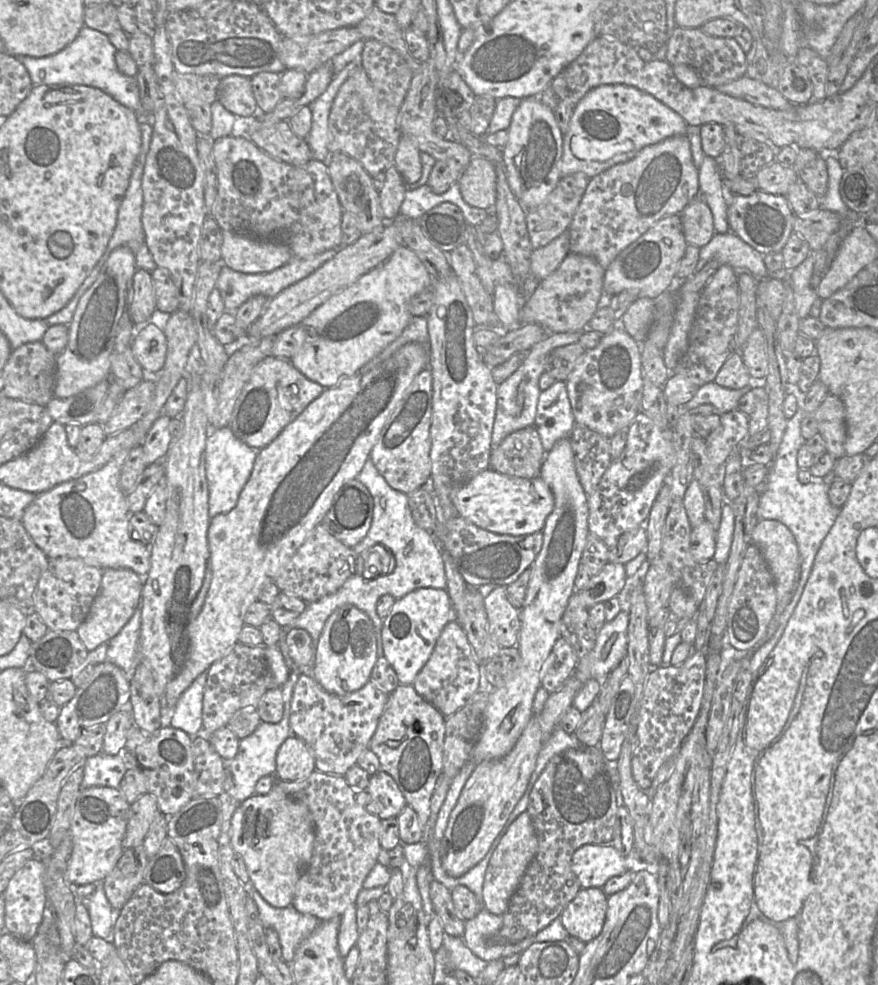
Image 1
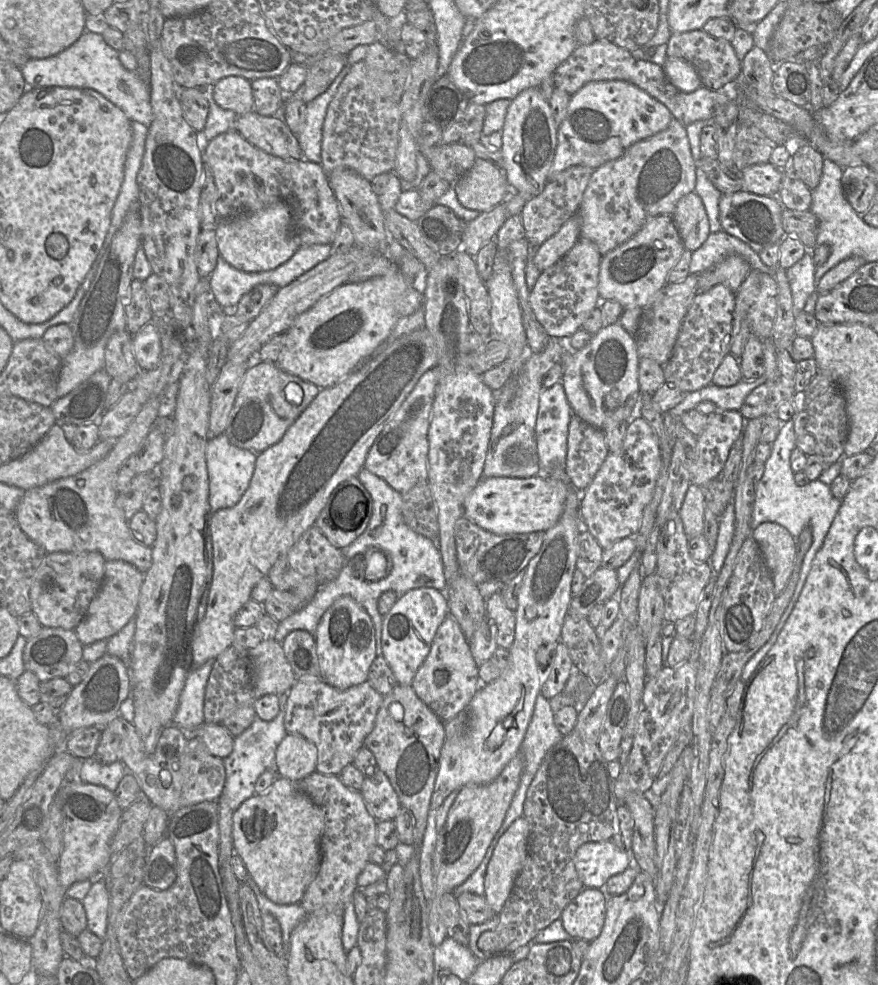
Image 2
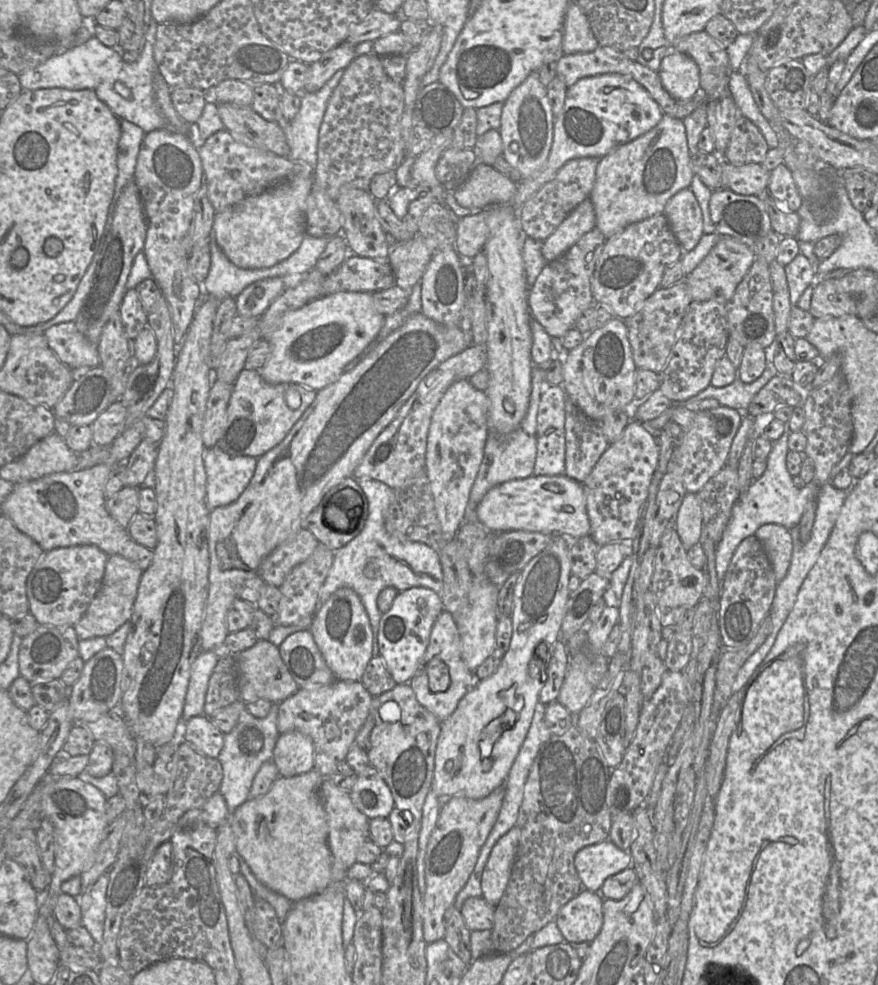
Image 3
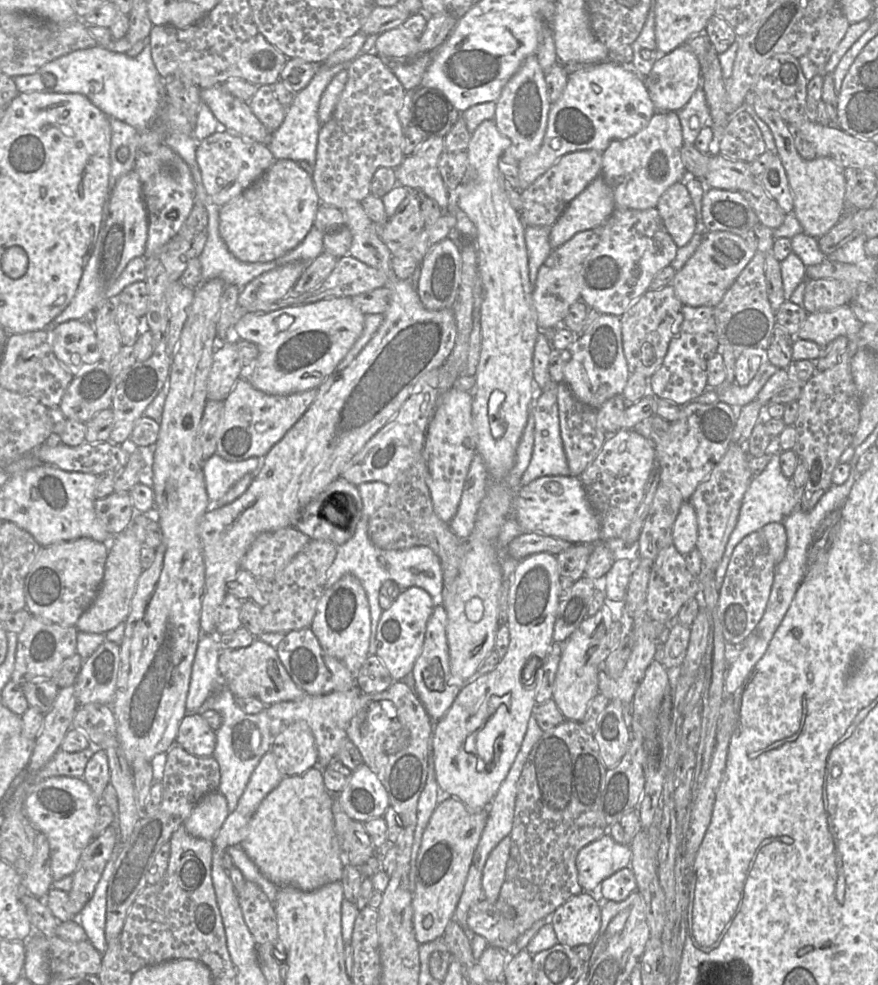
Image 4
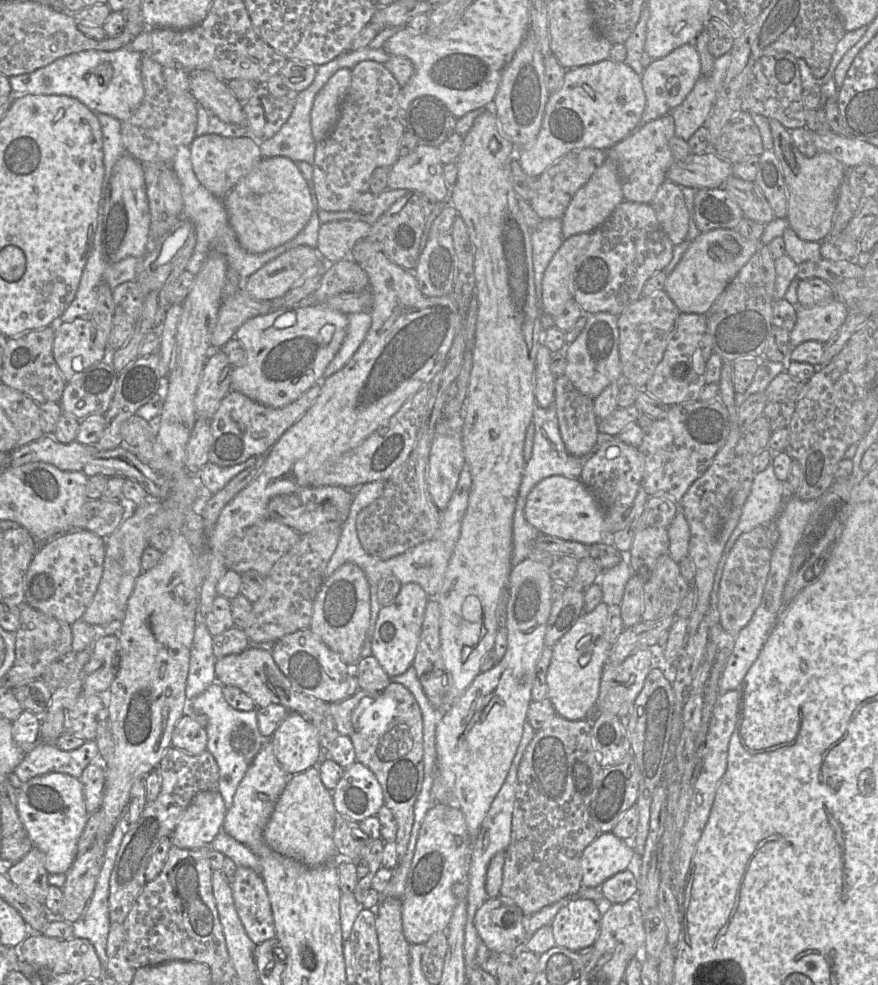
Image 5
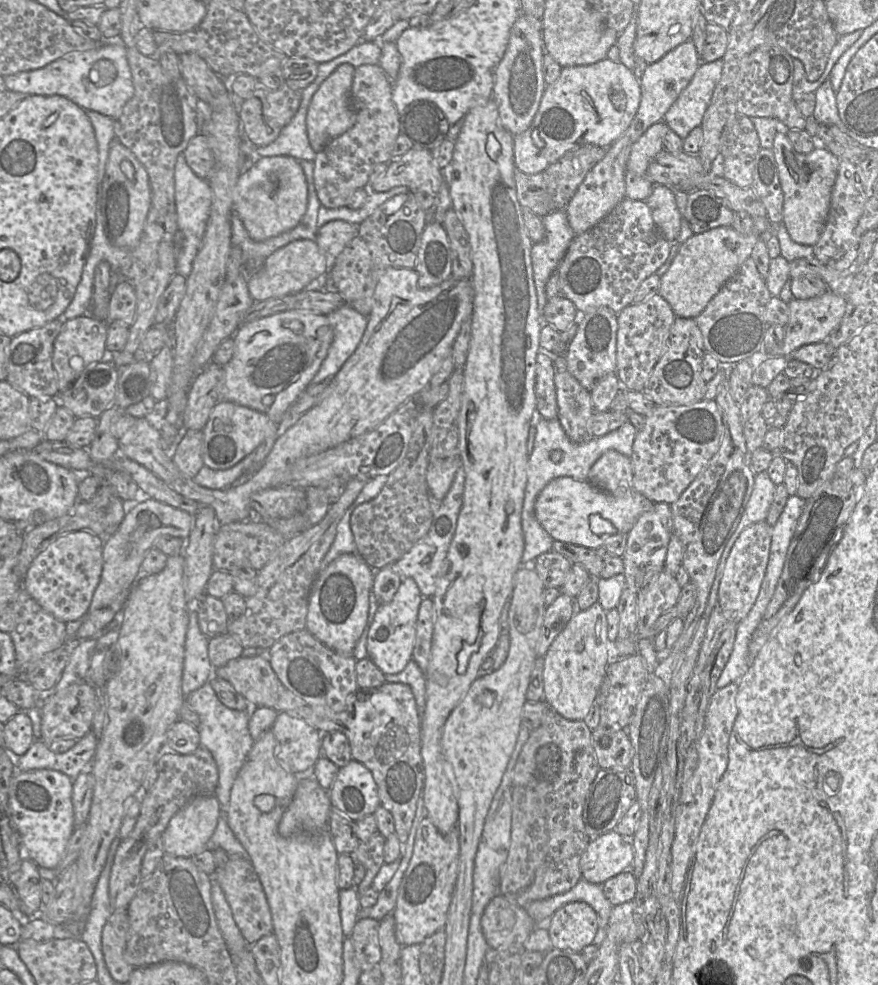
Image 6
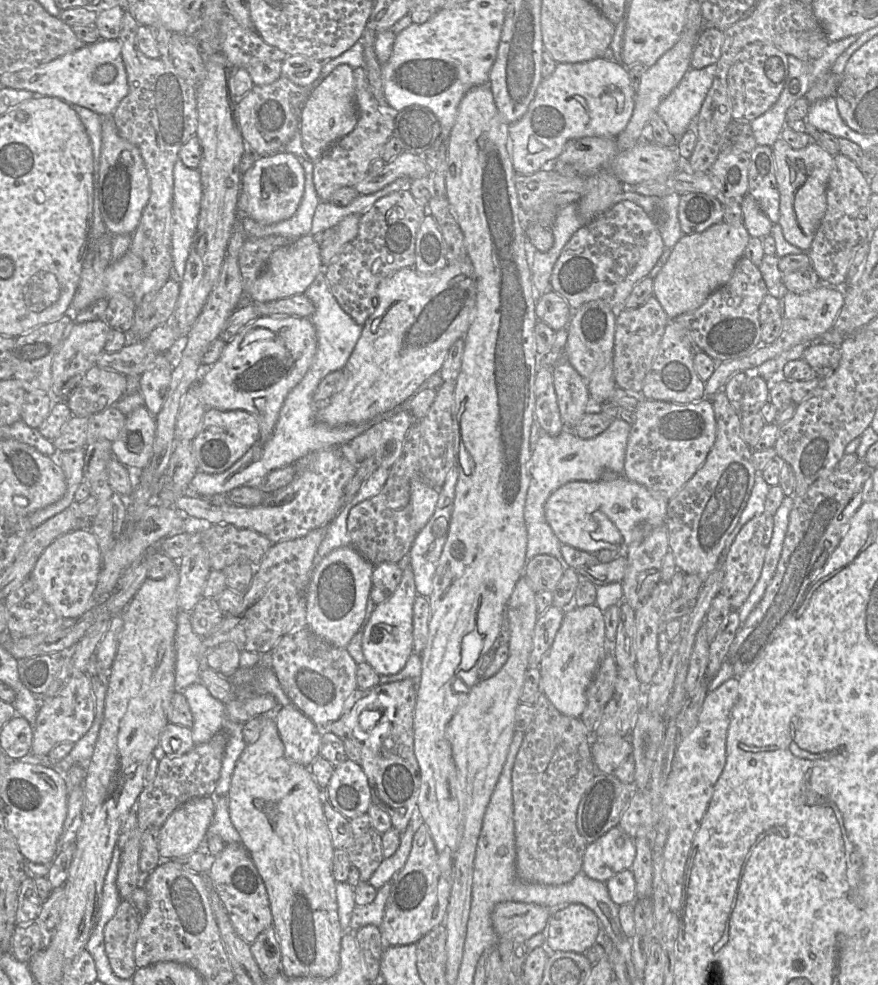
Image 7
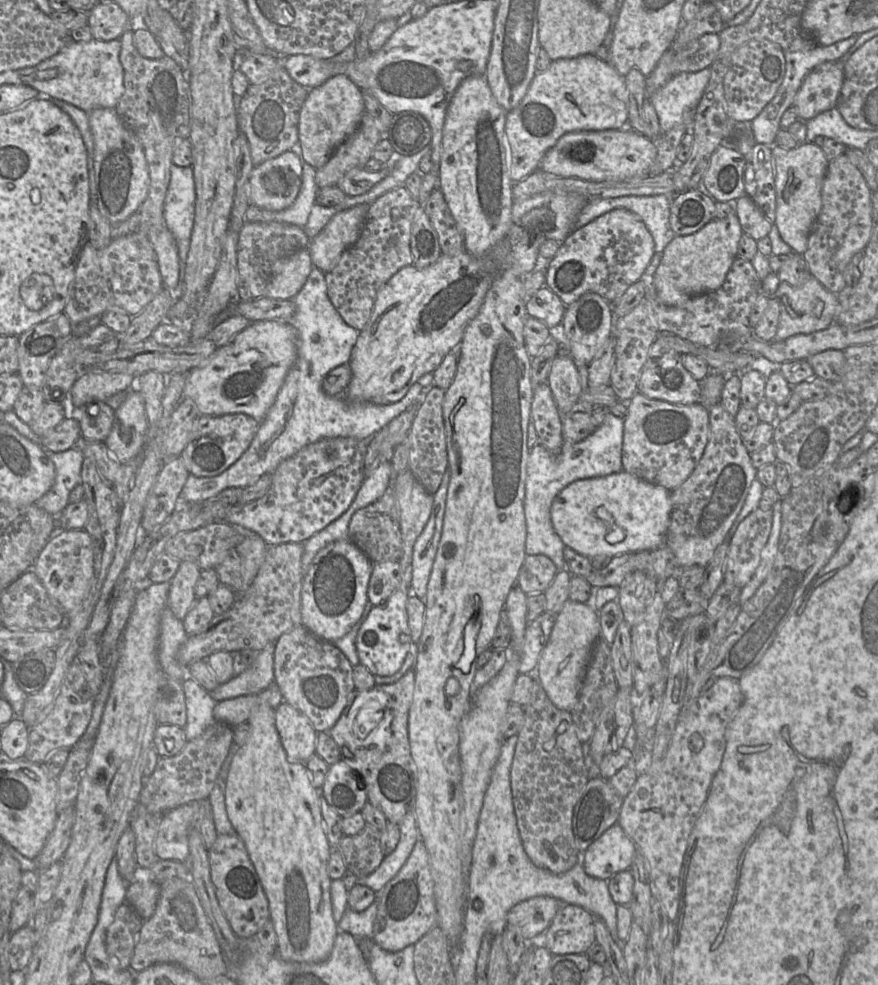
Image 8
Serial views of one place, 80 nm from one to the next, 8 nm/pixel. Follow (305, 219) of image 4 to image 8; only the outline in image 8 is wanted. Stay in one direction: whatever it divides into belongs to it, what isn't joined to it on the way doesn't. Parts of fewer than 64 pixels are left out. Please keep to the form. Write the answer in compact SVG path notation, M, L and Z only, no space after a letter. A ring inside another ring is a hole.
M286 151L253 168L249 176L249 204L271 211L284 210L295 201L301 184L301 159L294 151Z

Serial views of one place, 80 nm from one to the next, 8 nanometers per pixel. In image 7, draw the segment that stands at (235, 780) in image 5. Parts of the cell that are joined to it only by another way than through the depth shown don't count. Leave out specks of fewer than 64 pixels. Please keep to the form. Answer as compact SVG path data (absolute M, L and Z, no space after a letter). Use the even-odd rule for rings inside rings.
M199 680L181 690L186 698L193 716L192 738L195 745L208 742L216 733L224 732L228 737L225 753L222 761L220 778L215 789L218 796L228 796L232 774L236 763L246 748L247 744L243 738L243 724L231 720L226 713L225 704L211 695L207 687Z

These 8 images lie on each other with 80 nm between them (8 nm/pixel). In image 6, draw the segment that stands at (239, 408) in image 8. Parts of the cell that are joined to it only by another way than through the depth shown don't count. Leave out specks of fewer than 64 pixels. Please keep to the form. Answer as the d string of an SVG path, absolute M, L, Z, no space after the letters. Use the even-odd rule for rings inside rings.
M287 310L241 324L233 336L234 354L225 364L220 400L233 402L267 414L276 423L276 433L253 452L253 462L232 484L242 485L263 466L277 439L278 424L290 406L311 384L333 341L328 315Z

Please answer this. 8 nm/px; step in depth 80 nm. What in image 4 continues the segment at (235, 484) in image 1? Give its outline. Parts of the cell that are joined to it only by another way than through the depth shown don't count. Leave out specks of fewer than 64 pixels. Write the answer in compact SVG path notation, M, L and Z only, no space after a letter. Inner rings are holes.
M215 453L204 461L202 470L209 501L216 501L223 497L244 475L255 474L260 468L262 459L252 457L233 462Z

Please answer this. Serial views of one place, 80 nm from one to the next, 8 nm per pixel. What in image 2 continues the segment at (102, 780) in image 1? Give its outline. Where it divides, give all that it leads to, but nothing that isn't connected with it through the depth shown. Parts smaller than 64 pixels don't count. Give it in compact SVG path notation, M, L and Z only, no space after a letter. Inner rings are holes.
M95 757L83 759L79 769L79 781L99 785L115 791L128 770L120 760L104 764Z

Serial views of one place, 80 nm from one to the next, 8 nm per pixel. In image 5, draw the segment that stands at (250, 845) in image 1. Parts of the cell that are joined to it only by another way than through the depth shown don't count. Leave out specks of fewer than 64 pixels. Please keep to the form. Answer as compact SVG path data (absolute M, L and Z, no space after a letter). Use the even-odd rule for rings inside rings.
M313 766L289 778L264 828L263 836L275 852L309 867L321 866L338 856L333 839L337 814L332 793L324 786L318 766Z

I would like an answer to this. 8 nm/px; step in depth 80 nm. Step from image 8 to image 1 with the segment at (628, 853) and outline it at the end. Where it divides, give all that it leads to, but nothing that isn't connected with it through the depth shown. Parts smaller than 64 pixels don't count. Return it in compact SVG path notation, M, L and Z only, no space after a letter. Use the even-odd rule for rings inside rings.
M611 844L583 845L571 859L571 868L582 888L602 888L611 877L638 867L632 864L632 857L621 855Z

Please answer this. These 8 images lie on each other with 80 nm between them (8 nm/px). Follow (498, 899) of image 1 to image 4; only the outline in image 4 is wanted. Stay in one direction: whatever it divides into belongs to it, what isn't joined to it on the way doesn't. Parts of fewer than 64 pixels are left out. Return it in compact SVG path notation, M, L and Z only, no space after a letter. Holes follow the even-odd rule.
M507 836L490 853L482 875L484 899L495 904L505 881L507 863L510 857L511 837Z

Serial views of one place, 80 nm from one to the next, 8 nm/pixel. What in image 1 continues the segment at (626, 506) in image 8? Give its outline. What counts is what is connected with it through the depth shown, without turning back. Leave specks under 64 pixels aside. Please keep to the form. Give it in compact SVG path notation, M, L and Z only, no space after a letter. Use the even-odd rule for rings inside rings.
M485 469L467 484L454 490L451 500L460 517L479 528L512 536L542 532L547 517L554 509L554 495L541 477L518 478Z

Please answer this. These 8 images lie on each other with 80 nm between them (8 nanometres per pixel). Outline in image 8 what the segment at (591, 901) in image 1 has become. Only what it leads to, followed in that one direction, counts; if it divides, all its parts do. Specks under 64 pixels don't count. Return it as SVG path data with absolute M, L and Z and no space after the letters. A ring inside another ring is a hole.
M562 905L547 928L544 946L553 955L587 953L596 943L594 918L580 906Z

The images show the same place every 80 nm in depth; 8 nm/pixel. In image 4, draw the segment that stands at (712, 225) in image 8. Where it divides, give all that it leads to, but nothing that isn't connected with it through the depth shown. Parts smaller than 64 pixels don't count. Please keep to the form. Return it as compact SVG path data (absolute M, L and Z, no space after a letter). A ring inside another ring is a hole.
M708 231L684 267L677 271L671 285L683 305L717 306L728 289L756 253L740 236L727 231Z

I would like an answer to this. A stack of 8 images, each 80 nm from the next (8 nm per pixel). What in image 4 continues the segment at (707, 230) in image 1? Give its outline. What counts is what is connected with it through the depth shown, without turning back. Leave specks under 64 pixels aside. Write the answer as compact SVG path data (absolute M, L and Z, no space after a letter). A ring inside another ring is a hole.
M681 182L670 186L656 209L678 248L687 245L696 233L696 211L687 187Z

